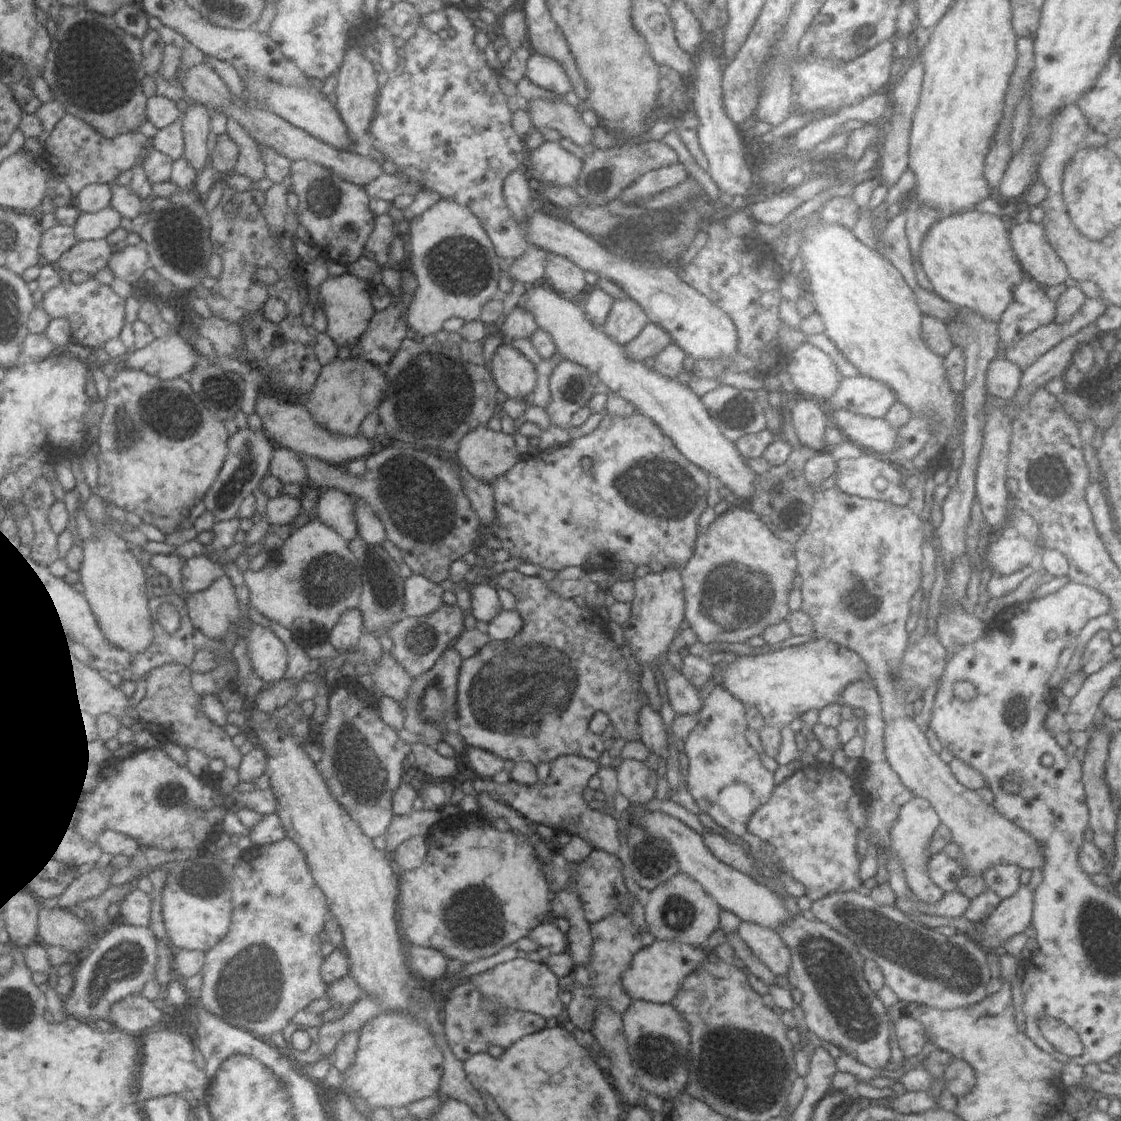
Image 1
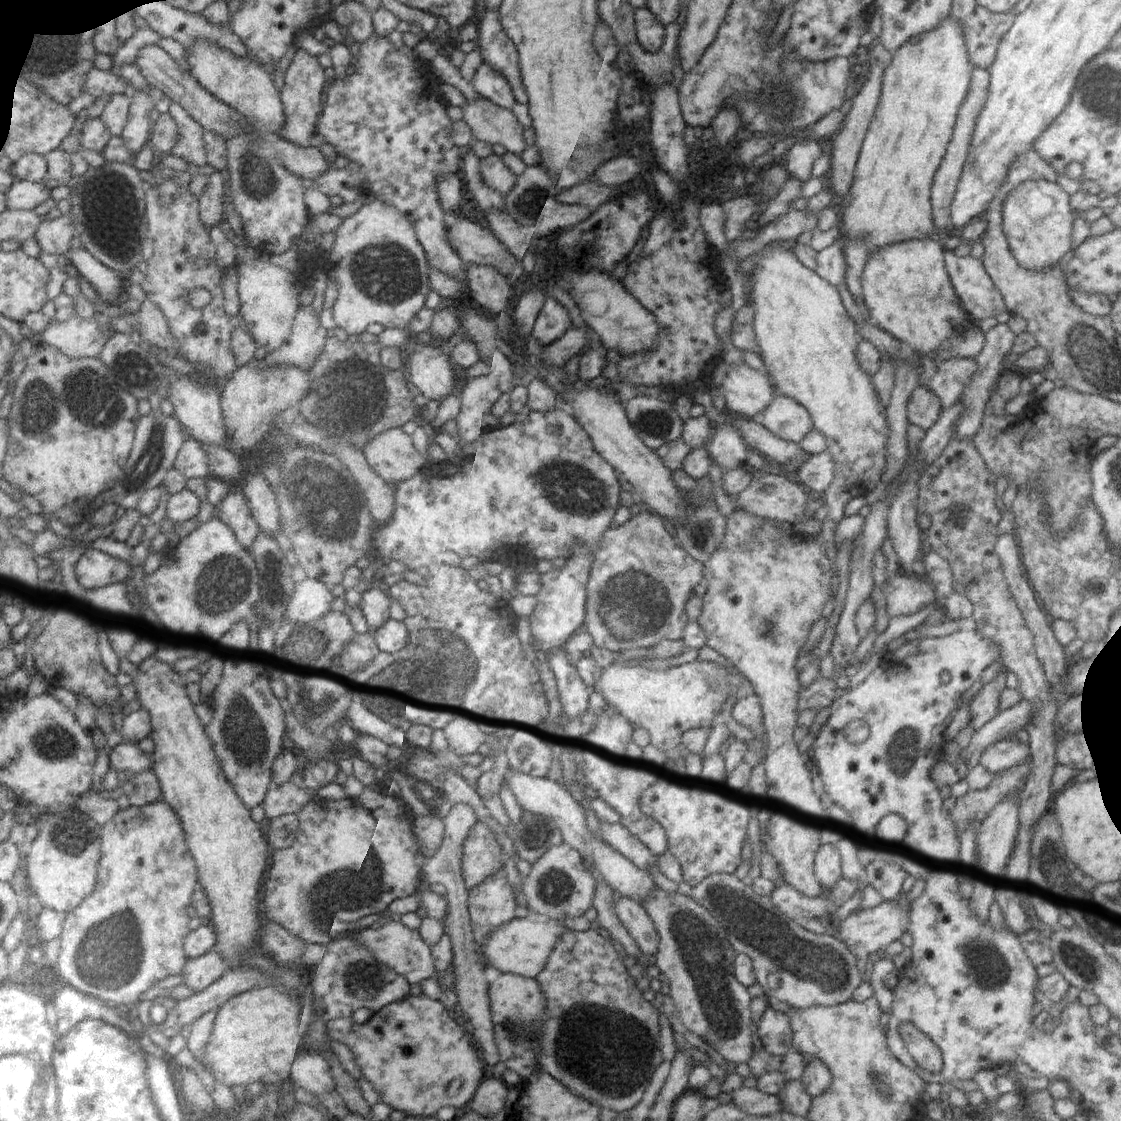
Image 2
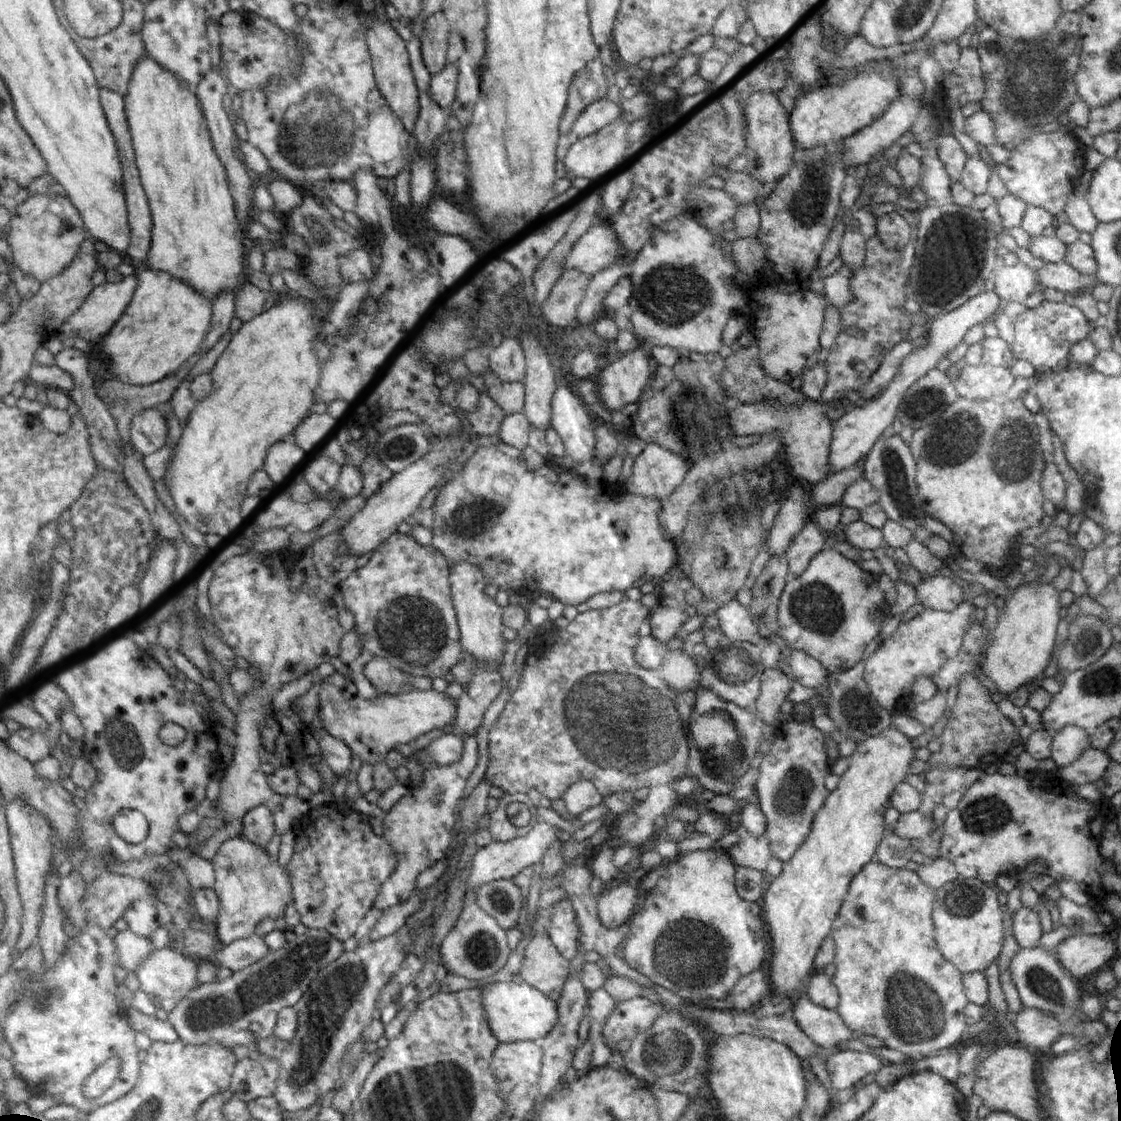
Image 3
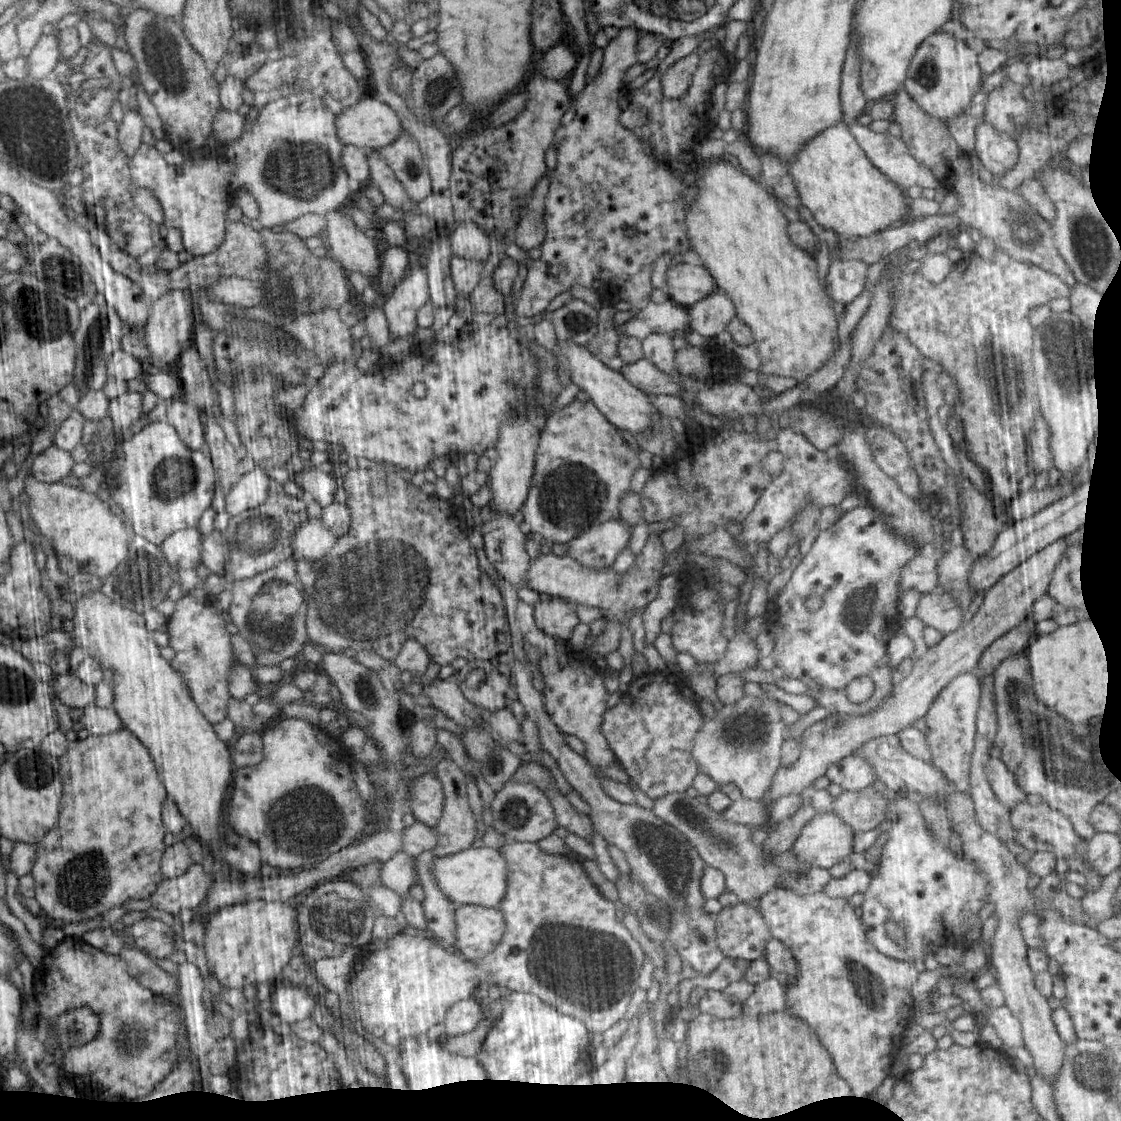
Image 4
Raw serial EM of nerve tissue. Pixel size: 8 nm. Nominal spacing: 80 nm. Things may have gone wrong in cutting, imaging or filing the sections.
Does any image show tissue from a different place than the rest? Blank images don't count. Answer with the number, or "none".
none

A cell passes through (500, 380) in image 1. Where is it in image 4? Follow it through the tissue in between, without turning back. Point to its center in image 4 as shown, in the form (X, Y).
(356, 253)

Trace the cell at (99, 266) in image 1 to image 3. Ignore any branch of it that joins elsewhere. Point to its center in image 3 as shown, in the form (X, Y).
(1060, 276)

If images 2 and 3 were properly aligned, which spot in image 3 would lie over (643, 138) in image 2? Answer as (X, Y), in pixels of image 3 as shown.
(448, 190)

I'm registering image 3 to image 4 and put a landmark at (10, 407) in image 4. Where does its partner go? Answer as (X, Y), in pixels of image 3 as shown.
(980, 536)

